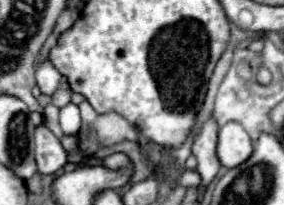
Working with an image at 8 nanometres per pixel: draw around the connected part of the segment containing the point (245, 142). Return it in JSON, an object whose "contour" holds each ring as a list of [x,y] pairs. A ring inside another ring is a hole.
{"contour":[[[232,121],[218,131],[218,159],[224,167],[238,167],[252,153],[252,141],[240,123]]]}

